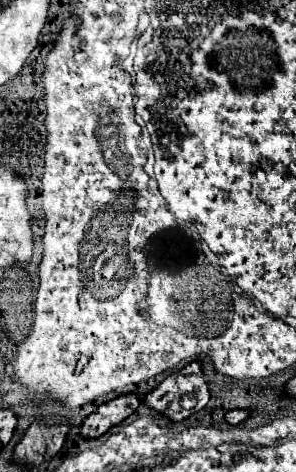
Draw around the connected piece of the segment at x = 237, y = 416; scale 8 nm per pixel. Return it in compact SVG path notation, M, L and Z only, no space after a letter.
M235 409L235 411L229 411L227 415L225 415L225 421L229 423L229 425L239 425L239 423L243 423L243 421L247 421L249 419L249 411L247 409Z

